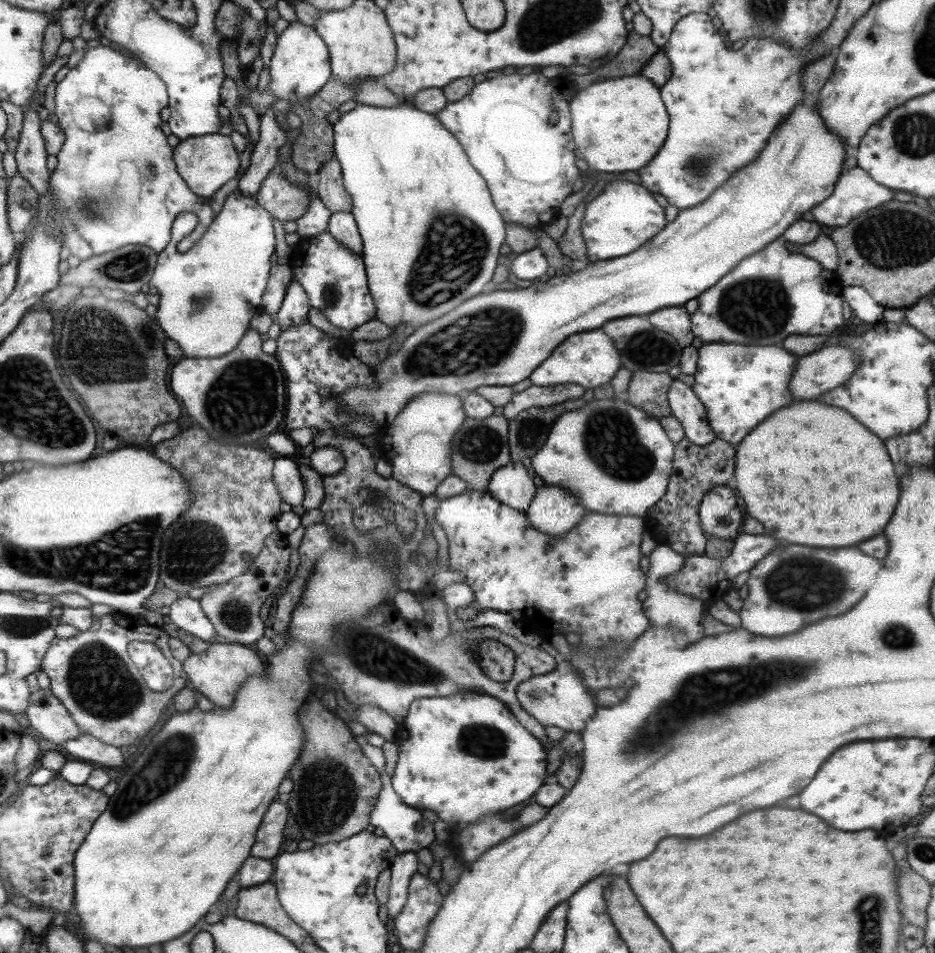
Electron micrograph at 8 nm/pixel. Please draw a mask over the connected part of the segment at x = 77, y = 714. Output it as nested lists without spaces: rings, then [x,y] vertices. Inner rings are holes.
[[[120,612],[102,617],[97,631],[82,631],[80,635],[54,637],[53,646],[46,655],[43,670],[50,676],[54,694],[69,708],[82,732],[97,736],[100,740],[119,750],[122,746],[136,744],[138,739],[158,722],[162,710],[188,684],[183,662],[176,659],[168,642],[170,636],[160,630],[160,623],[142,625],[135,618]],[[130,642],[151,642],[157,645],[173,666],[174,682],[164,692],[150,690],[130,658]]]

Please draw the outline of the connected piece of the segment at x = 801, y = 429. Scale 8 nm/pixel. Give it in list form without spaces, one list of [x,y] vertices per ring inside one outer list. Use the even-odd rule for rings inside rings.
[[[794,402],[792,406],[774,412],[774,416],[770,416],[770,420],[766,420],[766,424],[760,424],[754,432],[750,432],[750,436],[746,436],[746,440],[742,440],[742,444],[738,444],[736,488],[746,504],[746,512],[752,518],[756,518],[758,522],[762,522],[762,526],[766,528],[766,536],[784,538],[792,544],[806,544],[806,546],[814,546],[814,548],[844,548],[844,546],[854,546],[858,542],[878,536],[890,522],[890,518],[896,510],[896,504],[898,504],[898,494],[900,494],[898,478],[894,474],[894,466],[884,448],[884,442],[876,434],[872,434],[866,426],[862,426],[854,416],[850,416],[846,410],[830,406],[830,404],[820,404],[820,402]]]

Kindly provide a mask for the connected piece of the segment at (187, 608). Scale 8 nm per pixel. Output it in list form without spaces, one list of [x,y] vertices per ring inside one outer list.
[[[187,595],[177,598],[170,605],[168,616],[178,628],[204,640],[204,642],[213,642],[212,638],[216,639],[213,624],[205,616],[199,600]]]

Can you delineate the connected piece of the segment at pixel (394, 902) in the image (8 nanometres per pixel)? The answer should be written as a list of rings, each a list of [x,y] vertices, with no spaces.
[[[414,852],[398,854],[391,870],[390,899],[386,903],[385,916],[391,921],[398,916],[409,898],[409,885],[418,874],[418,857]]]

